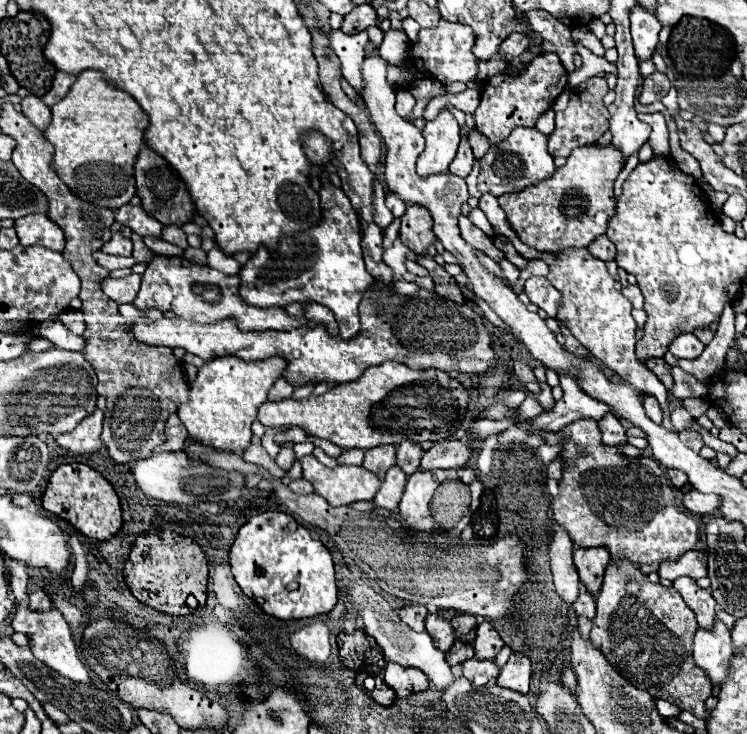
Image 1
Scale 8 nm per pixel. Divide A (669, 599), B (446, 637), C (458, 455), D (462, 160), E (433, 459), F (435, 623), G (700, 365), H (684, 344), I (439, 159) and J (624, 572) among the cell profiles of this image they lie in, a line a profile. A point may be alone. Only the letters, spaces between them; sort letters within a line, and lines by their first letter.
A J
B F
C E
D
G
H
I

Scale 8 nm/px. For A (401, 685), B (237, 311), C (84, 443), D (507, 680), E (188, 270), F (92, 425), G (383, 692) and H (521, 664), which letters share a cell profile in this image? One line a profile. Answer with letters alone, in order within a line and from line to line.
A
B E
C F
D H
G

